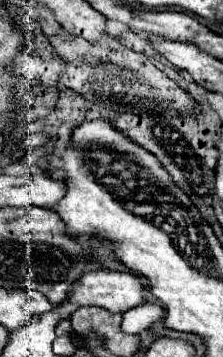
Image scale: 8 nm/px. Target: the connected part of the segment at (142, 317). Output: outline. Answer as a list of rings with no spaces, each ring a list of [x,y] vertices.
[[[140,304],[136,308],[130,308],[128,312],[124,312],[122,318],[122,330],[128,334],[140,334],[144,330],[148,330],[152,324],[164,320],[164,308],[158,304]]]

